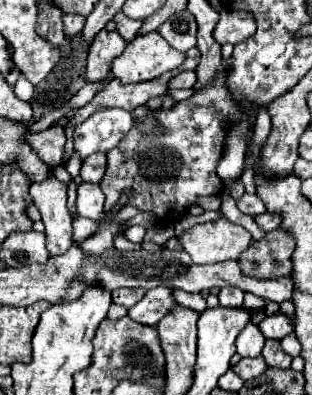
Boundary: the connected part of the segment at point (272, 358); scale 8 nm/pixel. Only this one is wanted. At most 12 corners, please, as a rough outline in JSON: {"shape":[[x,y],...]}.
{"shape":[[277,339],[265,341],[261,357],[267,365],[287,369],[293,361]]}

